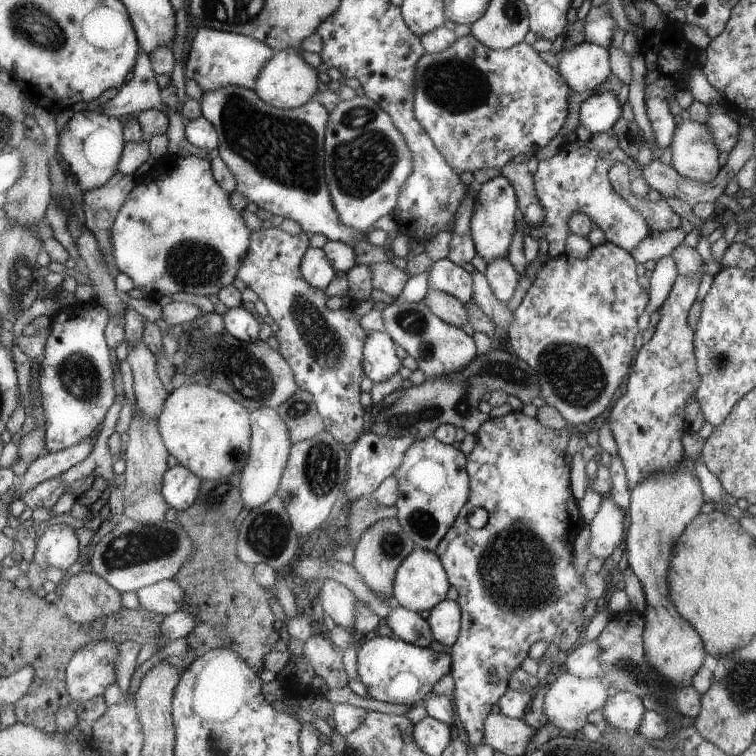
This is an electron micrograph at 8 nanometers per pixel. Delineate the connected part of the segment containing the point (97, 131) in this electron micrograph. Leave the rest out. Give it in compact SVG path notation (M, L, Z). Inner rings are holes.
M85 109L72 114L58 134L58 150L67 164L68 174L73 176L81 192L106 185L117 172L117 162L124 150L123 123L117 117L105 116L96 109Z

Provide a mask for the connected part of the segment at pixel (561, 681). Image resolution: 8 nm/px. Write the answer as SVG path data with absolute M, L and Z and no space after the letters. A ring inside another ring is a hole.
M562 673L549 683L549 688L543 697L543 714L547 716L548 722L551 722L555 728L559 728L562 734L579 735L579 730L587 721L588 714L601 709L608 697L605 681L602 678L577 678Z

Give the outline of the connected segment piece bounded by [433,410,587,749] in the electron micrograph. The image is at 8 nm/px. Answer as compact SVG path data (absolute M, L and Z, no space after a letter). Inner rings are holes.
M511 410L485 421L474 434L474 446L465 462L469 478L468 501L457 514L455 524L433 550L443 563L449 584L457 593L455 601L460 606L460 632L455 644L451 645L450 675L454 682L451 699L470 749L485 745L485 717L505 693L509 674L527 656L529 646L543 640L567 653L579 638L579 628L583 626L581 608L587 600L587 588L575 578L569 562L573 540L583 527L583 519L569 492L569 468L563 460L567 436L568 428L543 427L520 410ZM475 506L487 512L488 520L479 529L469 527L466 522L467 514ZM491 674L497 676L497 682L489 680Z

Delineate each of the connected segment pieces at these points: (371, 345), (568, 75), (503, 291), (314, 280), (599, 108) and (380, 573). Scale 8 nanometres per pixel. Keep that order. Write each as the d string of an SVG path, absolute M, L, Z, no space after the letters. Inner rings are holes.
M367 332L363 354L365 376L375 384L385 382L401 367L392 338L385 332Z
M583 41L570 49L561 48L556 58L557 70L575 92L597 88L611 74L607 49L591 42Z
M495 258L486 263L485 276L493 296L501 303L506 303L513 296L517 286L517 274L505 258Z
M308 247L300 262L301 274L305 282L313 288L323 288L336 276L331 263L327 260L322 249Z
M611 90L591 94L579 104L577 123L592 134L608 131L621 117L621 104Z
M396 517L383 518L377 520L363 530L355 546L353 547L353 562L358 576L365 583L365 586L375 594L375 596L392 596L393 578L401 562L416 547L416 544L405 534Z

